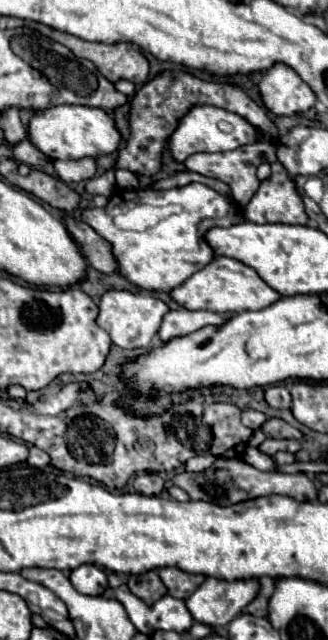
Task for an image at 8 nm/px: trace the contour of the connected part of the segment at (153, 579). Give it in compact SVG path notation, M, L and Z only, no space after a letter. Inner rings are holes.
M149 571L141 577L131 575L127 585L129 585L131 593L137 595L139 599L143 599L145 603L155 603L157 599L161 599L165 595L165 587L163 587L157 571Z

